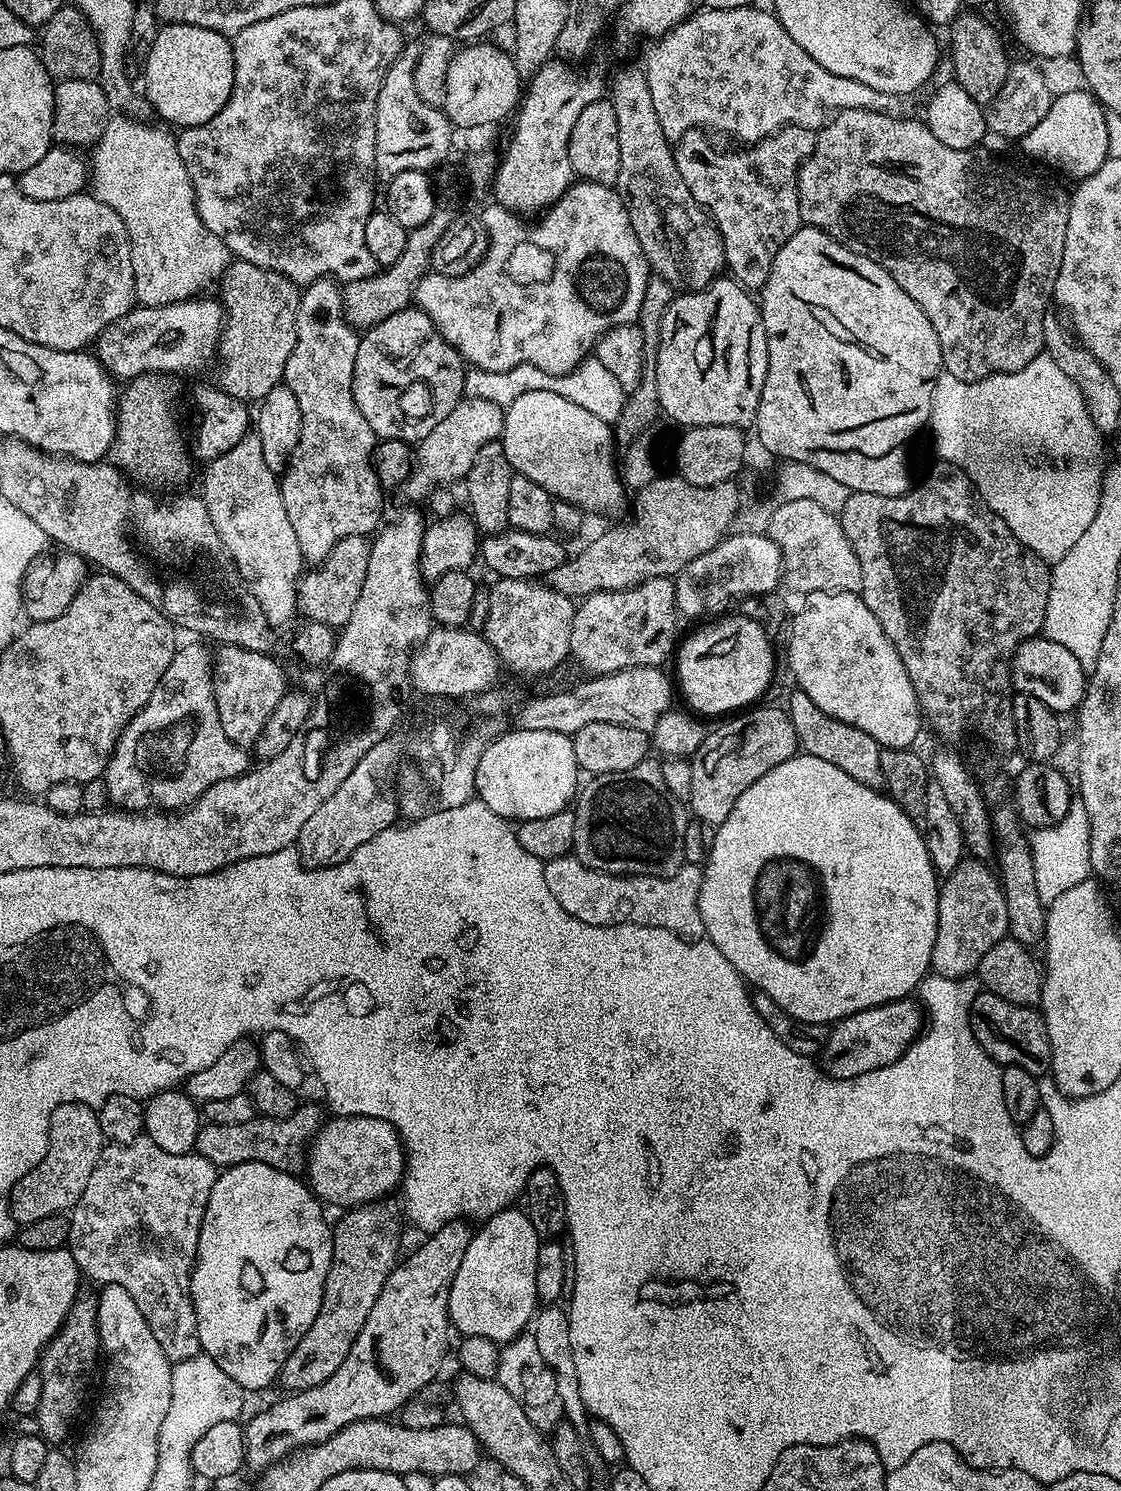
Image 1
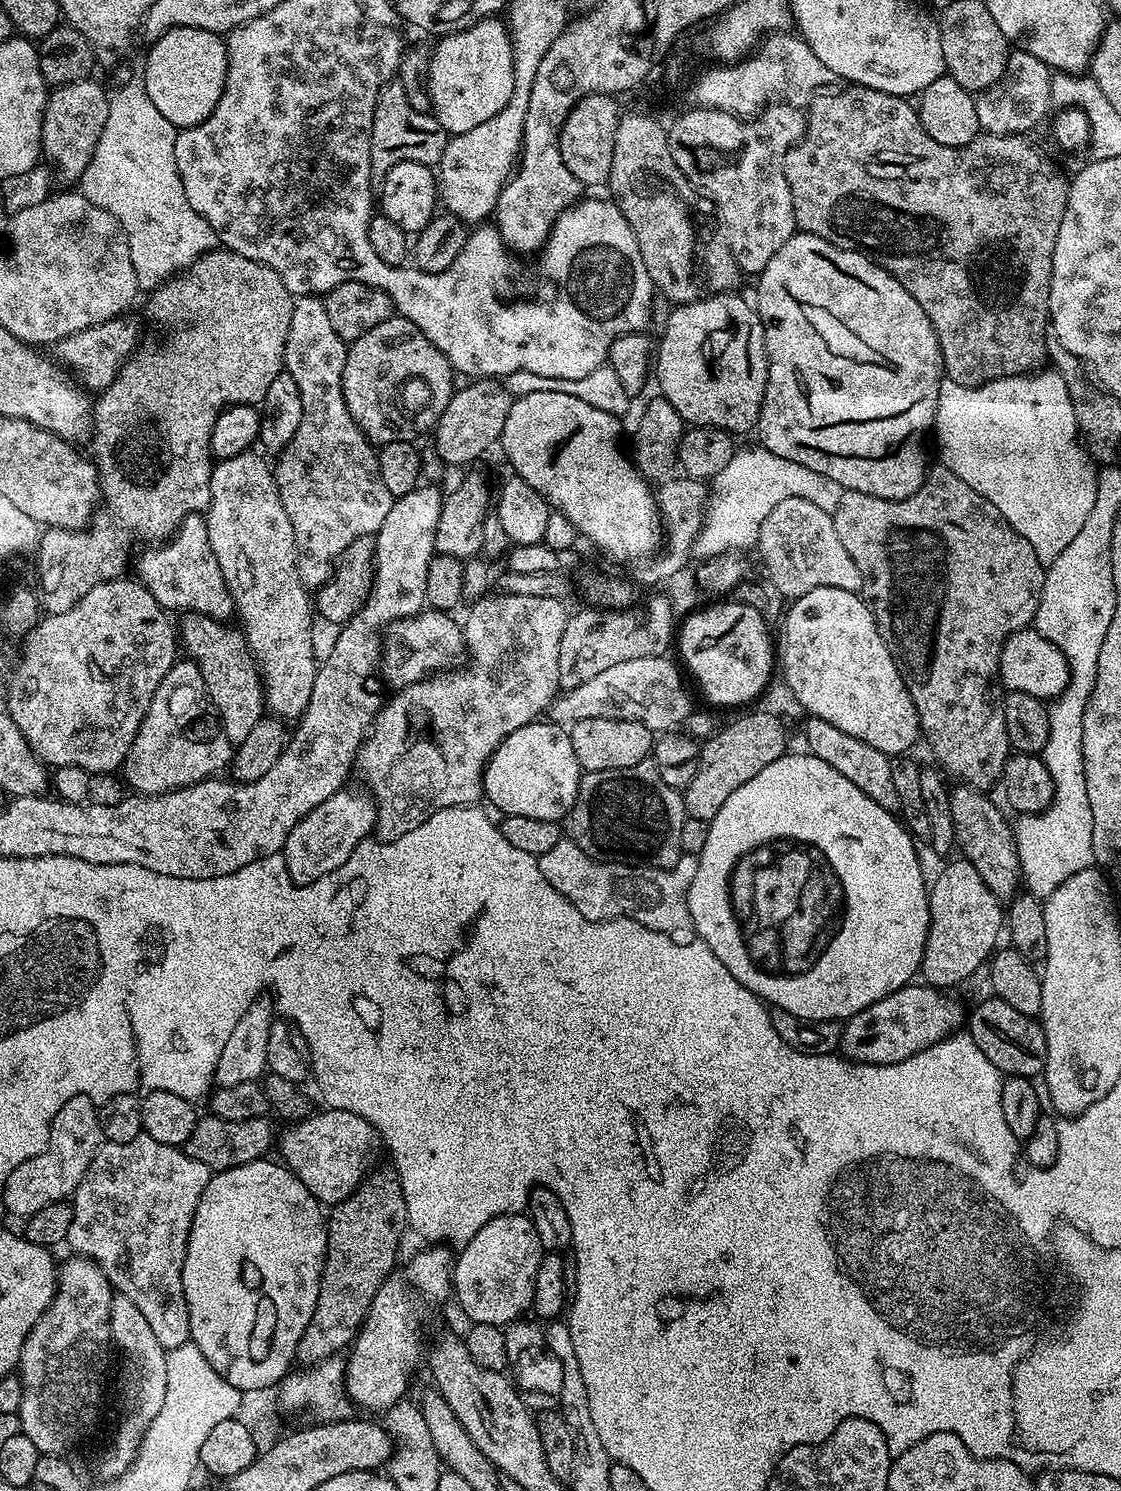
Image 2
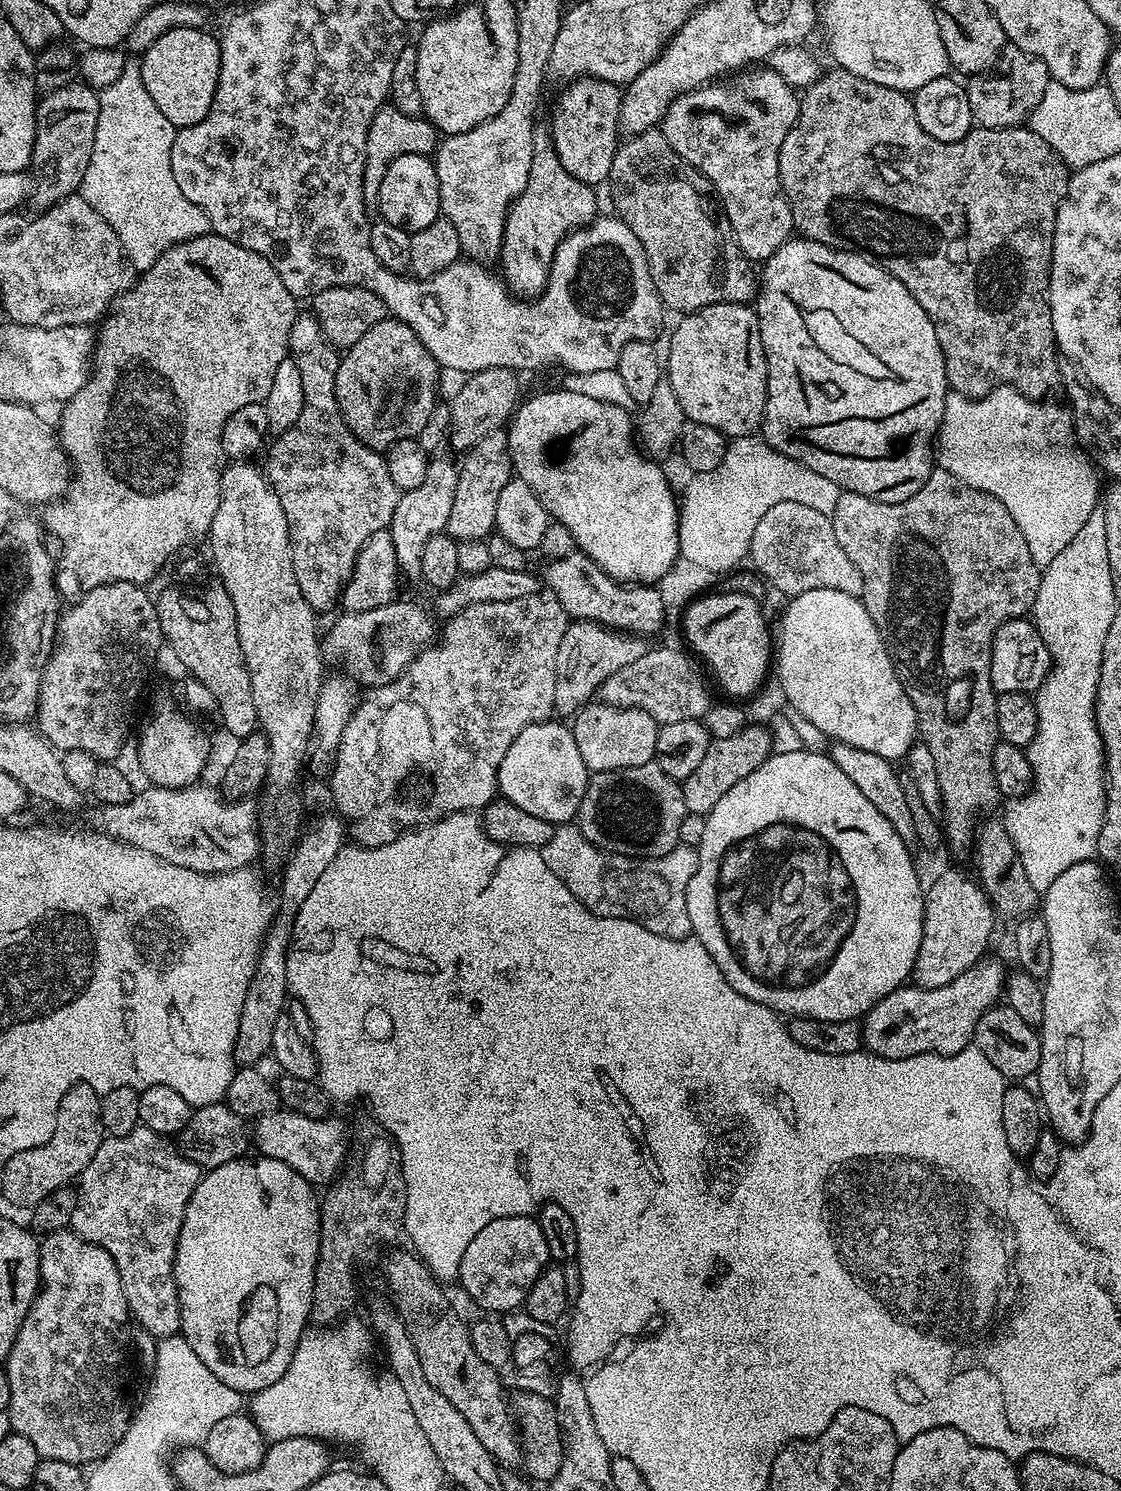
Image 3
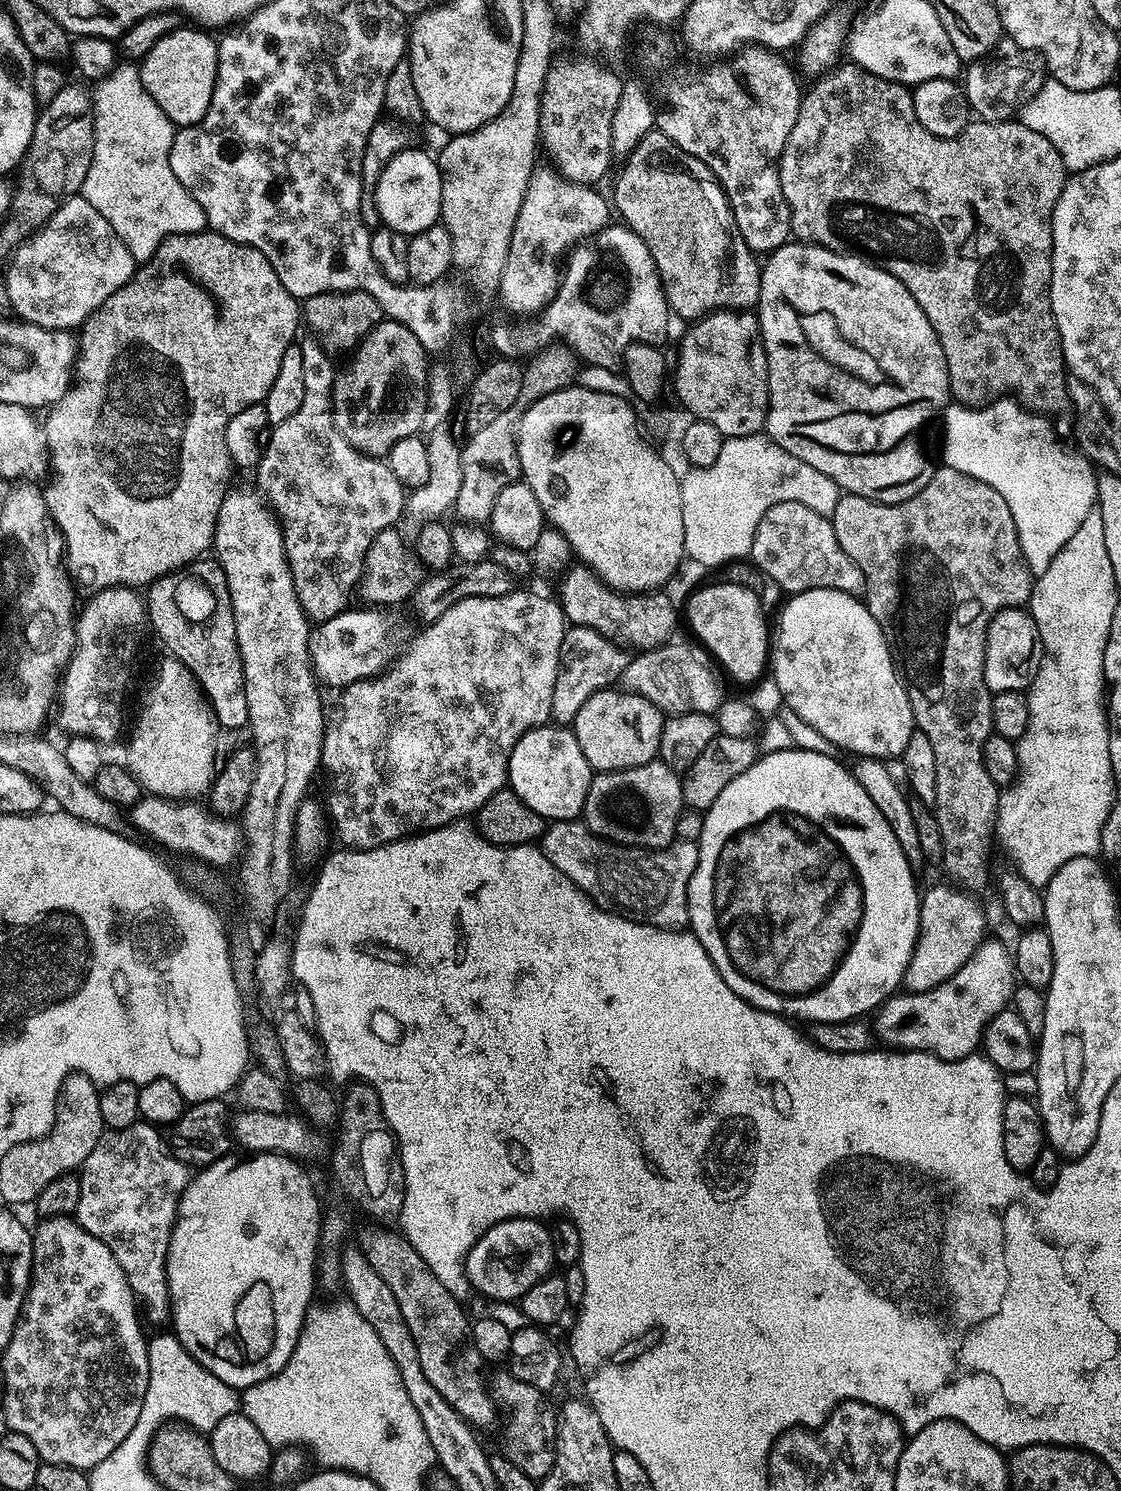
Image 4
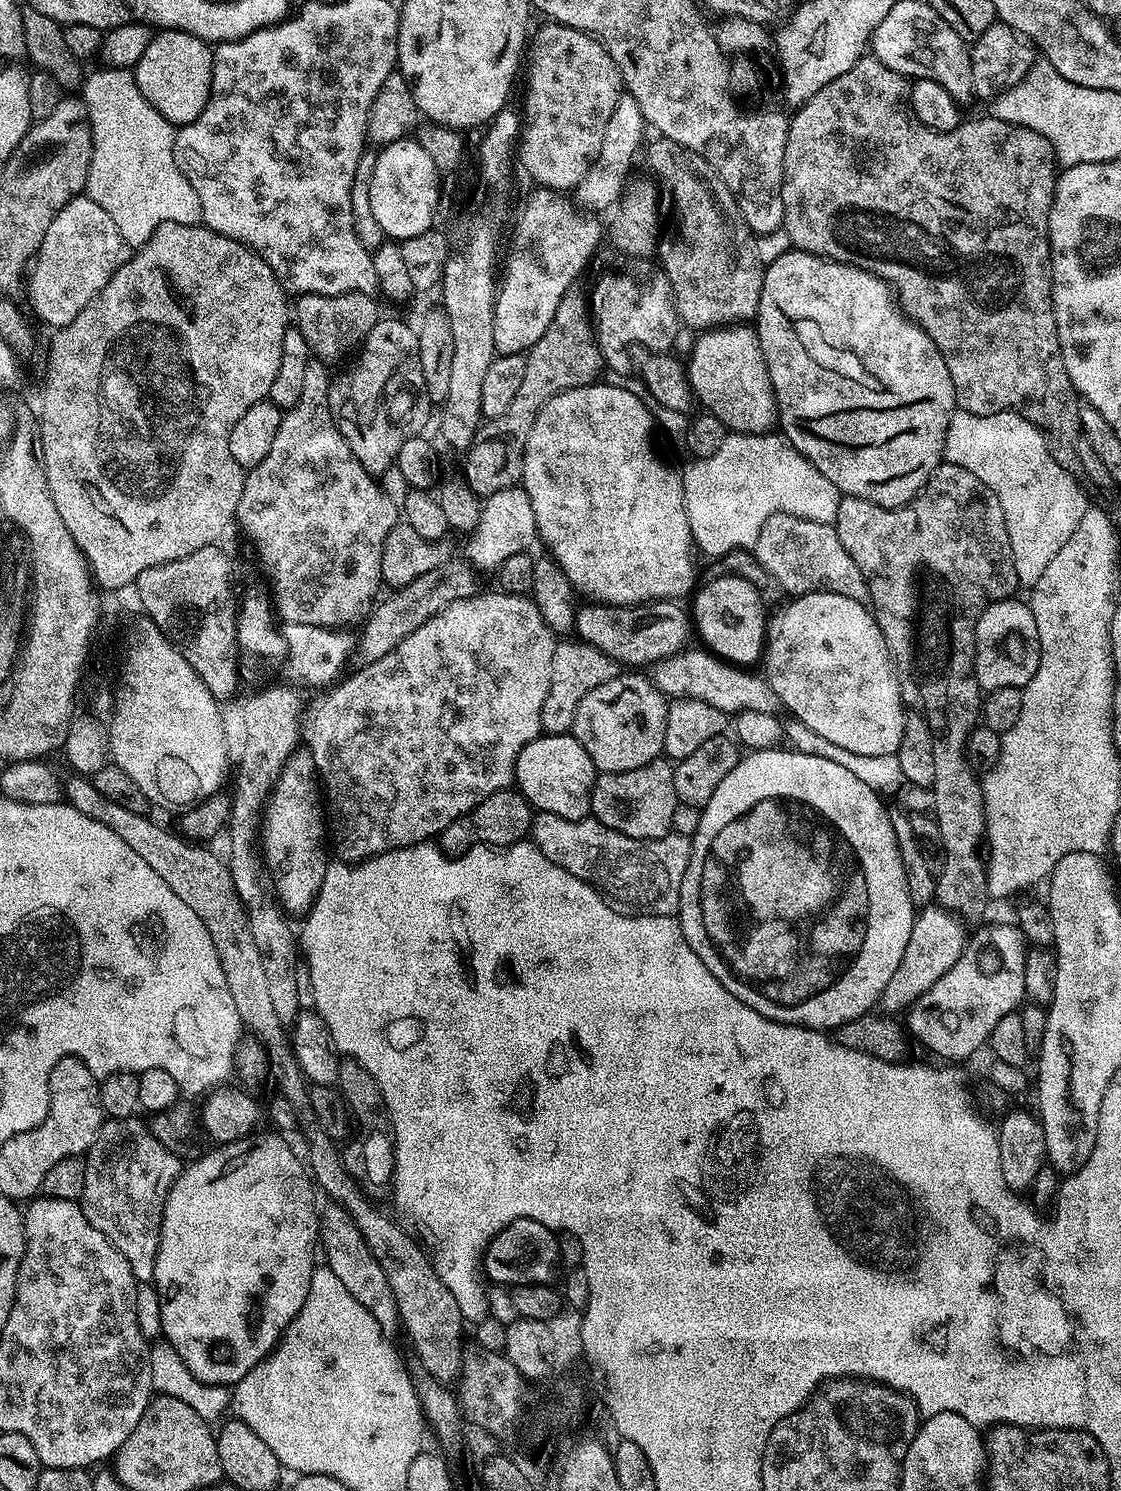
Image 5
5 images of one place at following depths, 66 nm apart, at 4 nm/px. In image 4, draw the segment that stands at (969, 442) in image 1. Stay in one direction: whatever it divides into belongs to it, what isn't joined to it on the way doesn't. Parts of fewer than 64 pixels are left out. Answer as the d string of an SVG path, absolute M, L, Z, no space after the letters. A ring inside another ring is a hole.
M1012 398L995 400L987 408L949 406L942 413L943 420L943 463L949 468L970 474L970 478L978 478L978 482L986 482L986 486L994 486L994 490L998 490L998 494L1006 498L1006 506L1010 506L1010 514L1014 514L1014 526L1018 530L1020 555L1024 557L1033 577L1046 574L1050 562L1054 562L1054 554L1058 554L1058 550L1062 550L1062 546L1070 542L1078 526L1082 526L1086 516L1097 507L1097 469L1087 456L1071 456L1064 449L1064 444L1056 437L1047 415L1029 412ZM1006 452L1008 456L1030 460L1032 468L1038 468L1044 474L1046 484L1058 486L1058 500L1034 502L1024 492L1024 484L1000 484L1004 474L1000 472L996 478L994 464L1002 464Z

